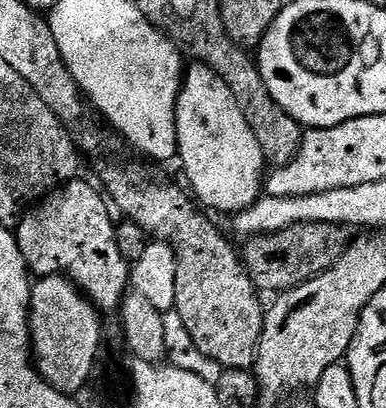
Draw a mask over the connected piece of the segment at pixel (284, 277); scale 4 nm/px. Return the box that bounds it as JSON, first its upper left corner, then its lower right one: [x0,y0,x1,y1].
[242,222,350,294]

